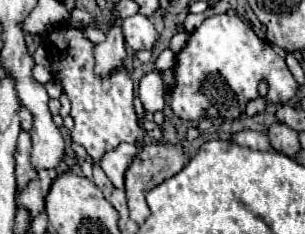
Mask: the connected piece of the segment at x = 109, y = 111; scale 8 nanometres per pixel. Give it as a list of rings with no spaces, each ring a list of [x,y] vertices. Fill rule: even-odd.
[[[74,26],[50,32],[48,48],[52,54],[52,74],[62,84],[62,90],[72,104],[70,110],[70,116],[74,118],[72,140],[82,144],[94,160],[100,160],[104,152],[116,148],[120,142],[130,142],[130,144],[142,142],[144,130],[140,130],[132,106],[134,80],[130,70],[126,66],[120,66],[114,72],[110,72],[108,78],[98,76],[94,72],[96,66],[94,44],[86,38],[82,30]],[[60,36],[64,36],[64,40]]]

